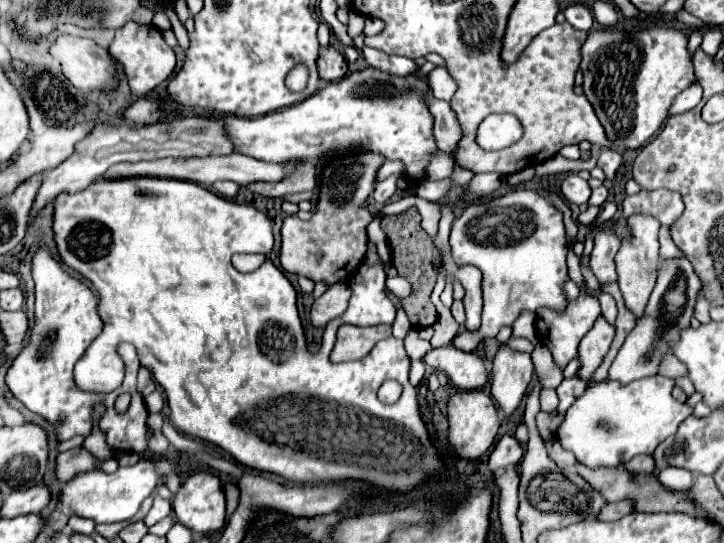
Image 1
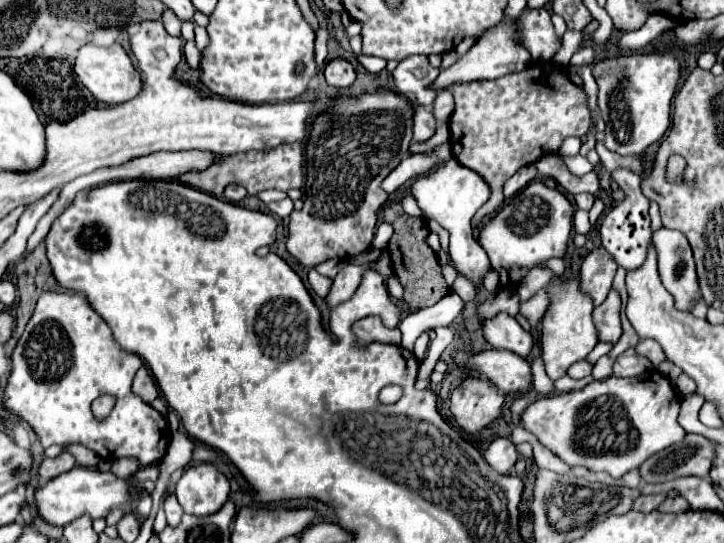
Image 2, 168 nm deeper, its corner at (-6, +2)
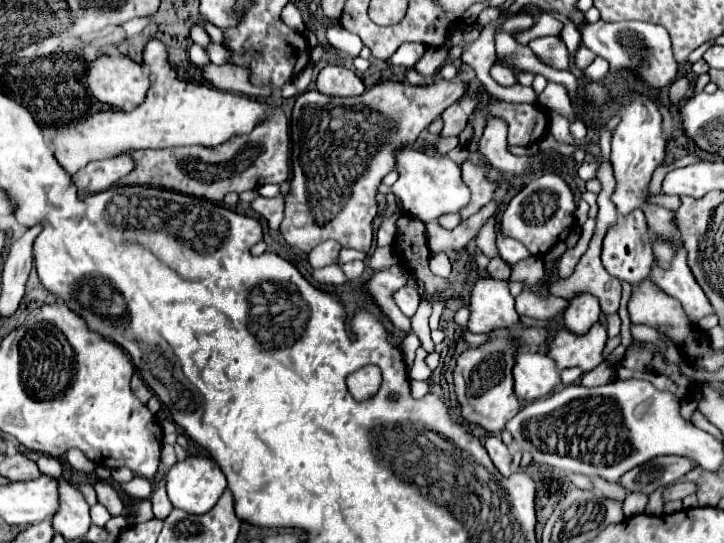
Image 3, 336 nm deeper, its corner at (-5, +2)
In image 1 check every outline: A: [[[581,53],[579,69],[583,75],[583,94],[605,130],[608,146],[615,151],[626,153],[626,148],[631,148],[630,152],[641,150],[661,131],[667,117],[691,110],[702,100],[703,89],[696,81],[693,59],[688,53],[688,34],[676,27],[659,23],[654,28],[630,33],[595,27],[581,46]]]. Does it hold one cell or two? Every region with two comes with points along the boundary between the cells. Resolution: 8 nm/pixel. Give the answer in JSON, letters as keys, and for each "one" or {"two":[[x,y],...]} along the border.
{"A":{"two":[[695,81],[673,100],[668,110],[669,115]]}}

